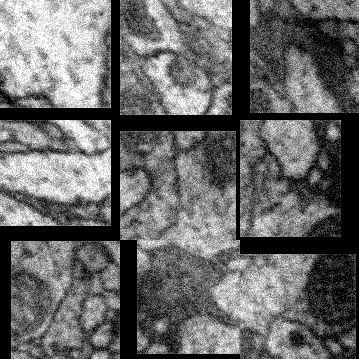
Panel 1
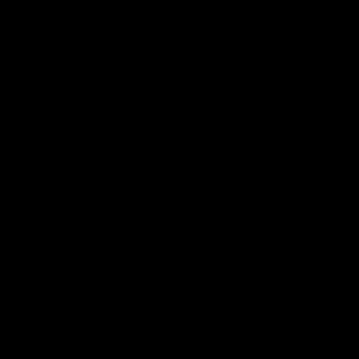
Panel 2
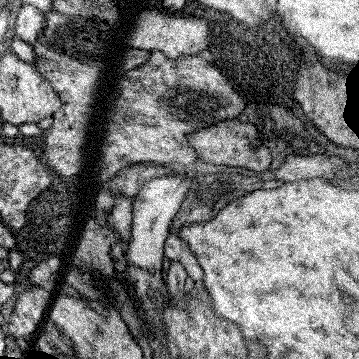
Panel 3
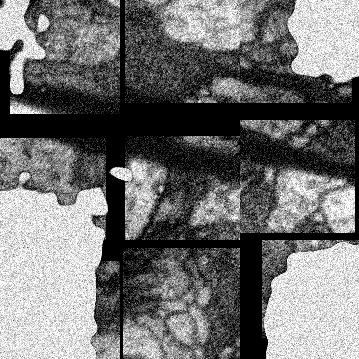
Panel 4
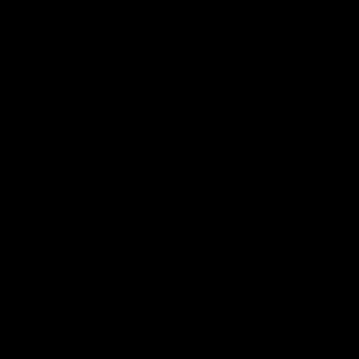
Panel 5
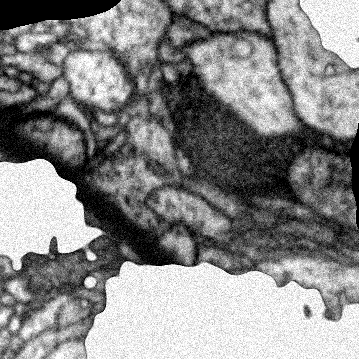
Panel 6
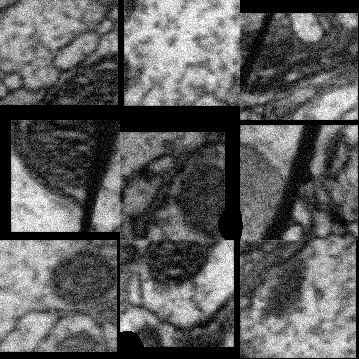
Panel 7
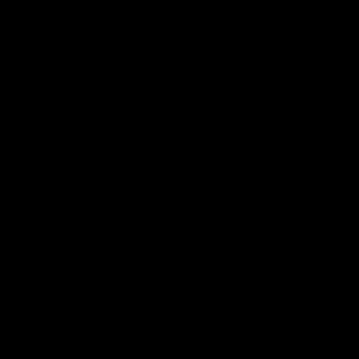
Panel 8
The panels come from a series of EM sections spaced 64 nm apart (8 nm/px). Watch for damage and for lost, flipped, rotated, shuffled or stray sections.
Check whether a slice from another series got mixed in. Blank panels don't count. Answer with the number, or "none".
7

